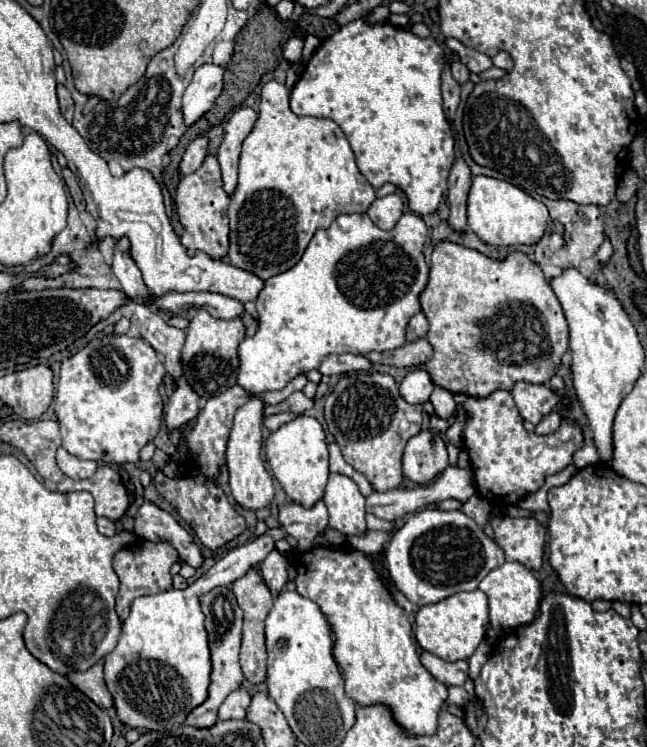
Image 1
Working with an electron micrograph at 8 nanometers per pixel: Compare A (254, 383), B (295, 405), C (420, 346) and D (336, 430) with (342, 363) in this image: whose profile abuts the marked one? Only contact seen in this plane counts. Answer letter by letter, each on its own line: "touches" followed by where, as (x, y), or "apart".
A: touches (339, 353)
B: apart
C: touches (368, 359)
D: touches (354, 371)

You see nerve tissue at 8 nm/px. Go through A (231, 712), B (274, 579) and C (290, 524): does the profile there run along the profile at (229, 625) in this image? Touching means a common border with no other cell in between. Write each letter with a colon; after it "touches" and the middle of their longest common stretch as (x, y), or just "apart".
A: touches (225, 699)
B: apart
C: touches (208, 646)

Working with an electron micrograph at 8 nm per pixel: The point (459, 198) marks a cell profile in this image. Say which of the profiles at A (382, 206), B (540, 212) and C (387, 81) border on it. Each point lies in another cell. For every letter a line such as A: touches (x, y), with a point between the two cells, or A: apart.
A: apart
B: touches (466, 203)
C: touches (447, 178)

